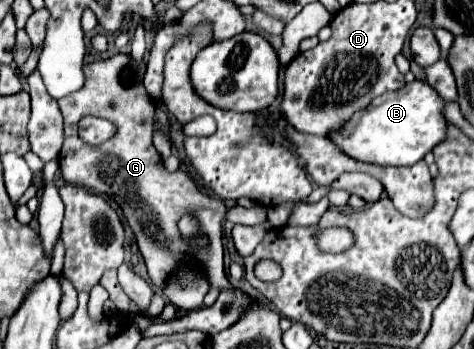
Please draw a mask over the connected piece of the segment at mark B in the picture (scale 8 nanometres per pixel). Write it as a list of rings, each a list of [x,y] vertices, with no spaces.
[[[427,81],[407,83],[403,89],[389,91],[355,113],[343,129],[337,129],[329,139],[337,149],[357,161],[375,165],[415,165],[445,139],[445,117],[441,113],[443,99]]]

